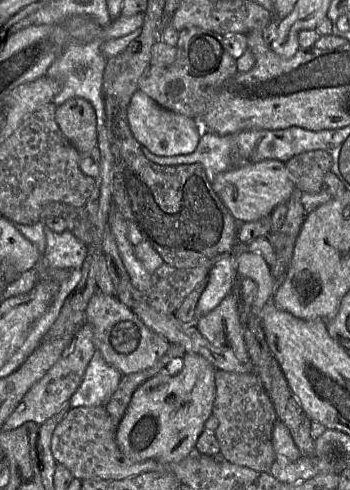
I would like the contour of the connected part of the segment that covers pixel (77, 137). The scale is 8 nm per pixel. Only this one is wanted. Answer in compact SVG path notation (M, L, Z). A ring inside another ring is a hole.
M68 99L57 107L56 122L80 153L89 152L98 145L96 112L89 101Z

